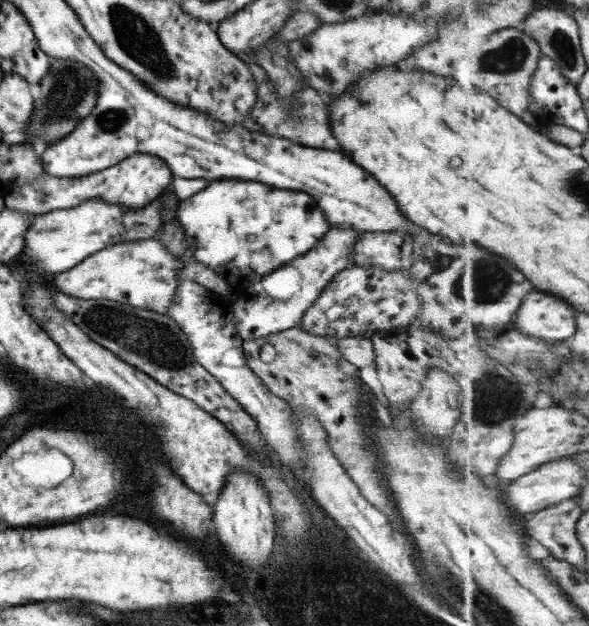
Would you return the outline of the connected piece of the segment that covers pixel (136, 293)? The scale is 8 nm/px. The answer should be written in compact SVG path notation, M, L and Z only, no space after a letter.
M154 239L136 240L107 246L84 258L80 264L67 271L51 273L48 277L52 286L82 300L111 300L128 304L134 308L166 315L179 283L177 269L183 267Z

